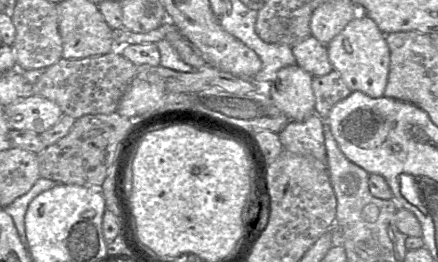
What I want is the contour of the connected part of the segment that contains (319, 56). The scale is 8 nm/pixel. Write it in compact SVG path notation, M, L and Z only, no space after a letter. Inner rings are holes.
M310 35L292 46L292 52L302 69L314 76L324 76L333 70L328 57L327 45Z

